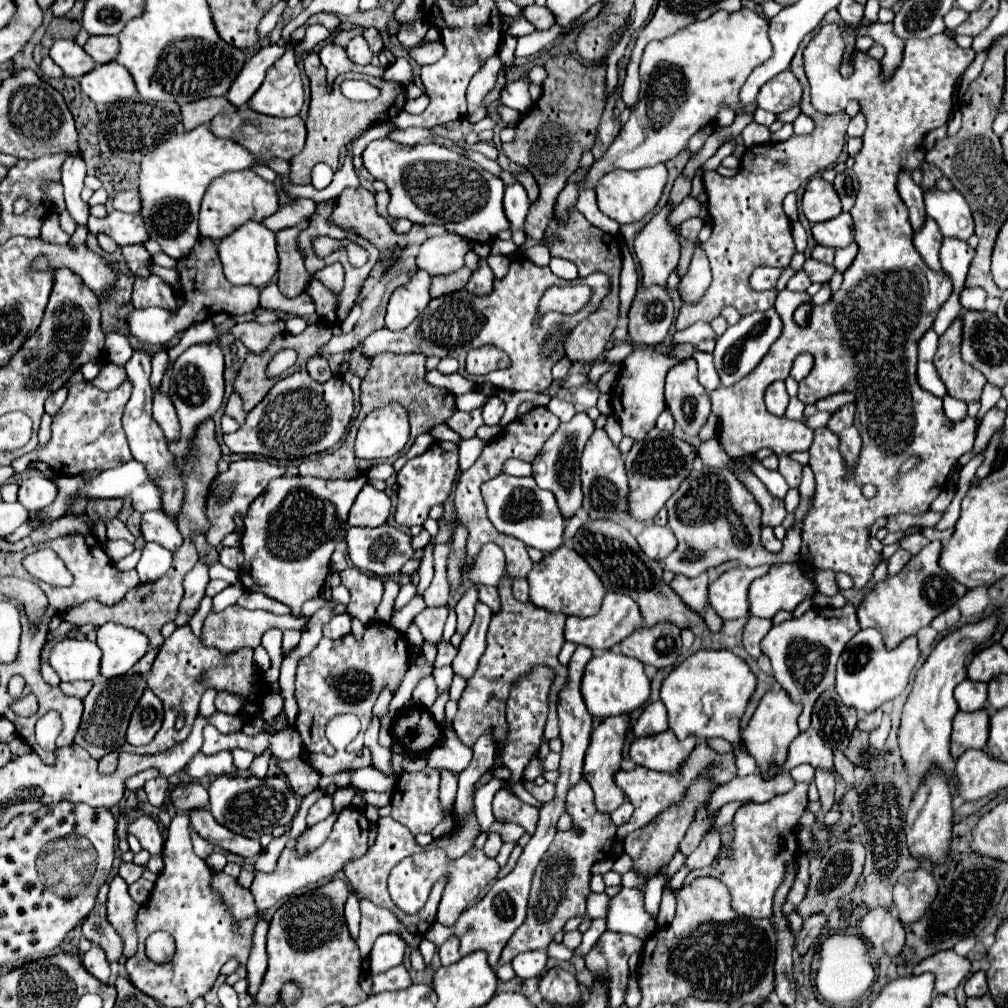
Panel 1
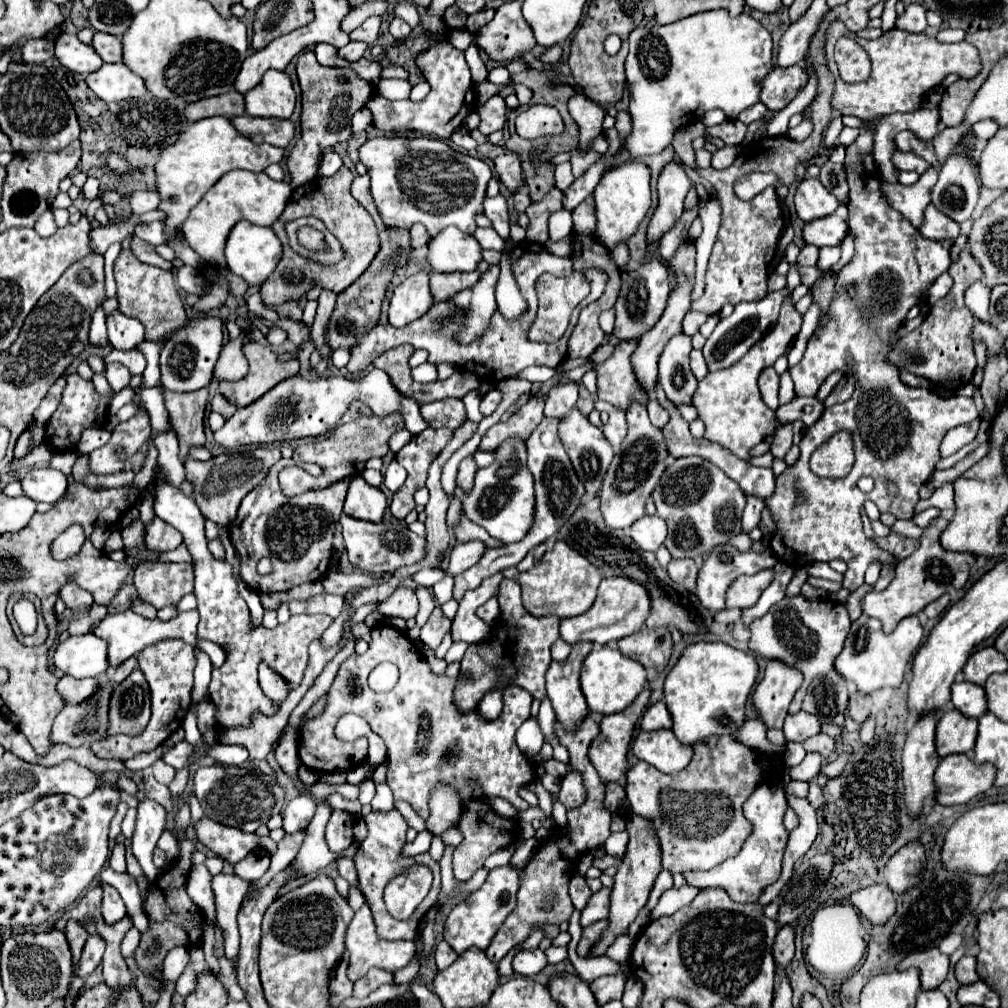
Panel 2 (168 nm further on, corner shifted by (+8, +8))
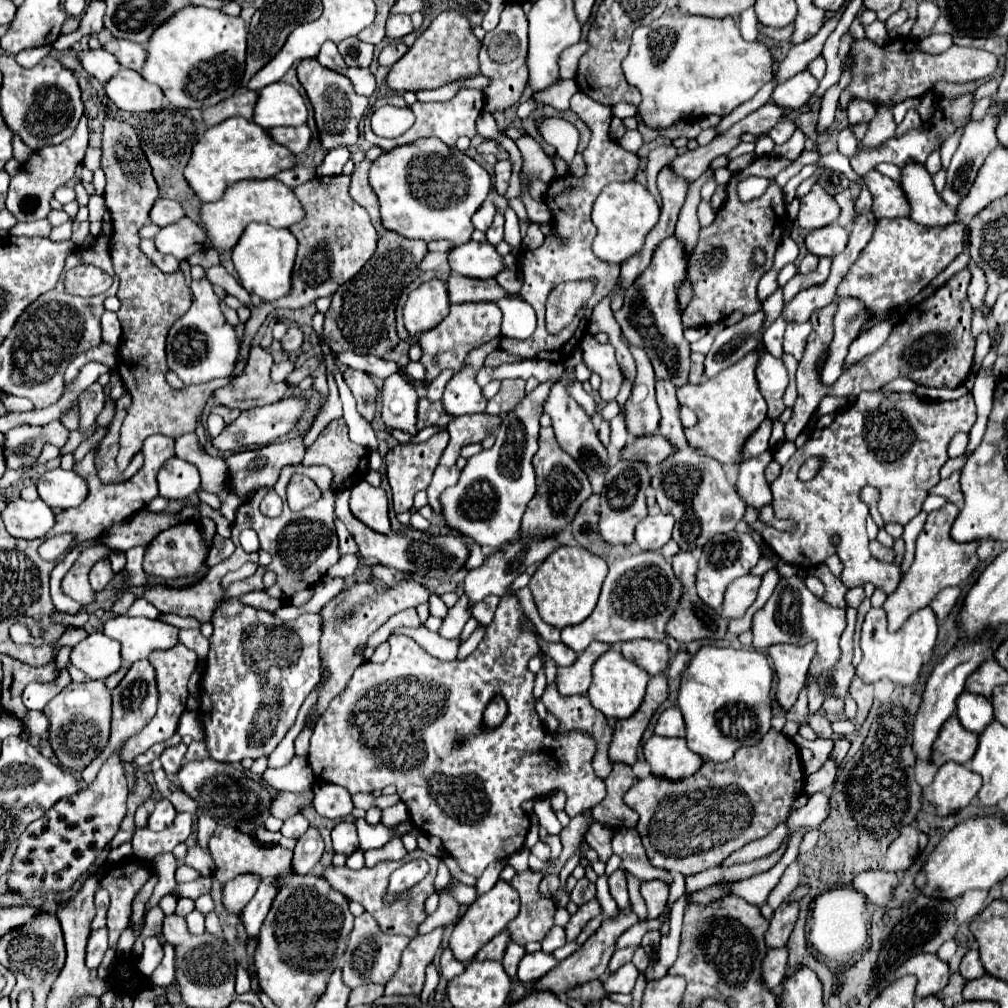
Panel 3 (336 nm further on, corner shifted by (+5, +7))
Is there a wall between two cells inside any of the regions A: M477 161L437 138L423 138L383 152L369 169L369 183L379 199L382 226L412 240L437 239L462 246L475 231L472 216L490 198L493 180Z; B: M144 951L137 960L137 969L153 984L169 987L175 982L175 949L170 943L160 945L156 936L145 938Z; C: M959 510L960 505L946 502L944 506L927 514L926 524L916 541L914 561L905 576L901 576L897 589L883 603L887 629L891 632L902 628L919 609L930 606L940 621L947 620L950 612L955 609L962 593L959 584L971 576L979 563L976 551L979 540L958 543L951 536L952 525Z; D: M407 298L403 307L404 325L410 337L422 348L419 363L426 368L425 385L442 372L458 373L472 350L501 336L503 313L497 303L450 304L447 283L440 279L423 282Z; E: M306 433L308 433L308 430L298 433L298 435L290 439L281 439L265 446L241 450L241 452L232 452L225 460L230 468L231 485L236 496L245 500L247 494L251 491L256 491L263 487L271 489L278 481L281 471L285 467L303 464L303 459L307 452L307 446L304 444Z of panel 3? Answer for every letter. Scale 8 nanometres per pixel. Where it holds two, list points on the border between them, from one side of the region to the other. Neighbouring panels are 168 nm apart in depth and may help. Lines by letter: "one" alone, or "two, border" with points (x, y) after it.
A: one
B: two, border (162, 945), (161, 960), (148, 977)
C: two, border (958, 586), (951, 585), (942, 588), (930, 602), (930, 605)
D: two, border (451, 304), (449, 312), (439, 323), (428, 331), (420, 333), (415, 338)
E: one

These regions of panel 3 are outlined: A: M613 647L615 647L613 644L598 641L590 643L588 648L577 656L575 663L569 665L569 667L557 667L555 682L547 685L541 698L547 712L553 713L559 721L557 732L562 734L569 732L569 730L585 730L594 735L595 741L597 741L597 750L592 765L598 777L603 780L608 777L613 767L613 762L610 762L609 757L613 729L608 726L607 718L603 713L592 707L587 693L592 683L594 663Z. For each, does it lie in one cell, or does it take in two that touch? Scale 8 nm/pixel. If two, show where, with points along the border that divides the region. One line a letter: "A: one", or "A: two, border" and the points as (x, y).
A: two, border (556, 681), (557, 689), (562, 694), (580, 693), (586, 696)

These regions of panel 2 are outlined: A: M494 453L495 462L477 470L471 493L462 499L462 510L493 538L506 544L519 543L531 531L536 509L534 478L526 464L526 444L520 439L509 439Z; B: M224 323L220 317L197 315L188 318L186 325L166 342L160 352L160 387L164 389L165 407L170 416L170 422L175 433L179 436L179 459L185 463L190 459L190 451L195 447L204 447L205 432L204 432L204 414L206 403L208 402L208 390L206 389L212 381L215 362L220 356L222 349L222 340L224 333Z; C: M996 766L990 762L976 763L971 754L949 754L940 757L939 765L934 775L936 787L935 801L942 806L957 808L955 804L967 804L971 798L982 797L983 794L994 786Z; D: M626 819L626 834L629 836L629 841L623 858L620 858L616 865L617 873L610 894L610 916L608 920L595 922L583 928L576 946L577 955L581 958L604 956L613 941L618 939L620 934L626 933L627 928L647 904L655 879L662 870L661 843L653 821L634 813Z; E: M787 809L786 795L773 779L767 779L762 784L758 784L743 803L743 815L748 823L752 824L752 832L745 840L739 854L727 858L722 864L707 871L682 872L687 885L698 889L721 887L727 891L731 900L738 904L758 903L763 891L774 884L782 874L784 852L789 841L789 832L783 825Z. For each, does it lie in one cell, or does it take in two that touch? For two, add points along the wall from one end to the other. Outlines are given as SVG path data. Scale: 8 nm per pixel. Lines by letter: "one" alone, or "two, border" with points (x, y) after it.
A: one
B: two, border (205, 389), (202, 388), (189, 392), (164, 390)
C: one
D: two, border (608, 920), (608, 925), (599, 942), (590, 952), (590, 956)
E: one

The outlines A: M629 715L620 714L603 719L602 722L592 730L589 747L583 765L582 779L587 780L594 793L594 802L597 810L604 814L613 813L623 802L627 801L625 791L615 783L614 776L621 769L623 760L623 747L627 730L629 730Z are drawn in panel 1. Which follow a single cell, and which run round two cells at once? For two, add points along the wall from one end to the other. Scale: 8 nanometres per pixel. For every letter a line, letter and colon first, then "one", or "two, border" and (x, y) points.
A: one

